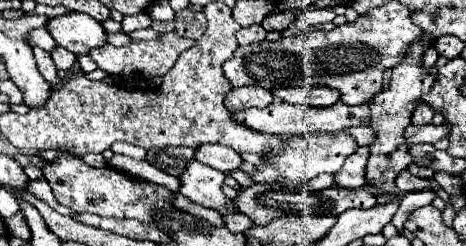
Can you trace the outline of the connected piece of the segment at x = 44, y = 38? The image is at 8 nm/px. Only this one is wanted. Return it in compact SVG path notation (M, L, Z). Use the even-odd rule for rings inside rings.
M35 29L35 31L31 33L31 37L29 37L29 39L31 39L31 41L27 41L27 43L29 43L31 48L37 45L37 47L41 47L41 49L45 49L45 51L53 53L53 51L55 51L55 47L57 47L57 43L49 37L49 31L45 33L45 29L43 29L43 31L41 31L41 29L39 29L39 31Z

